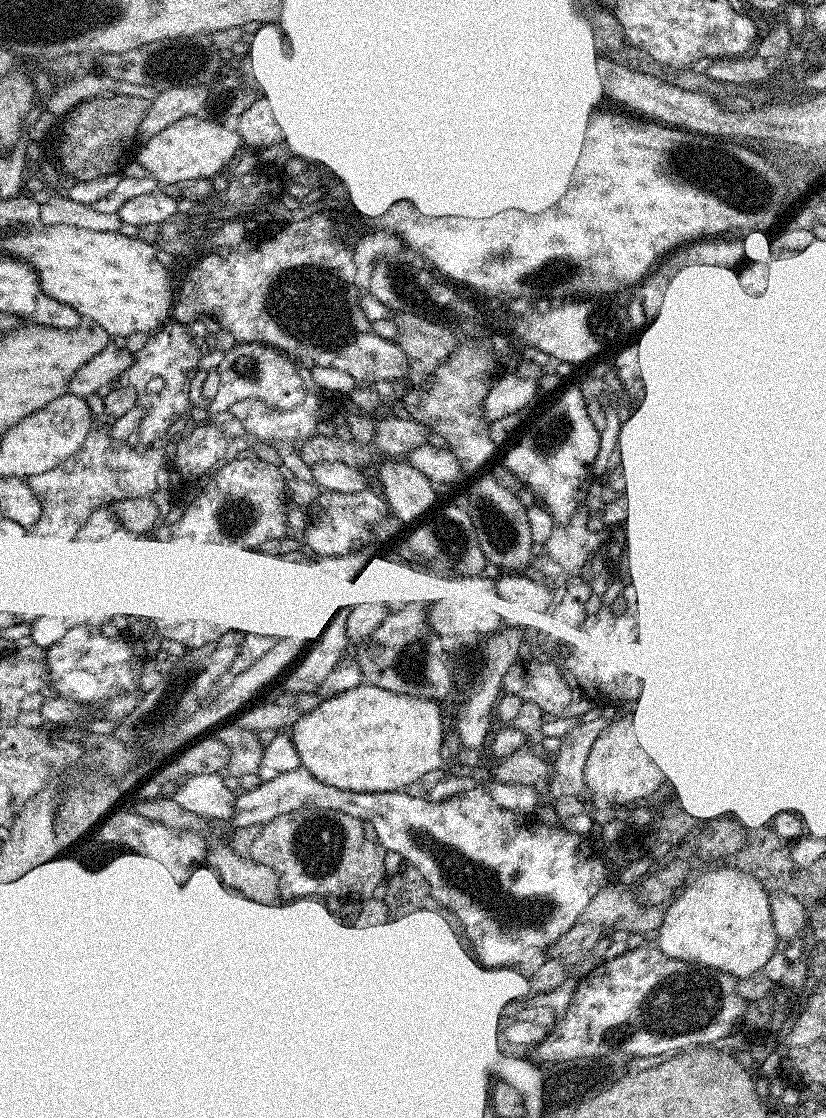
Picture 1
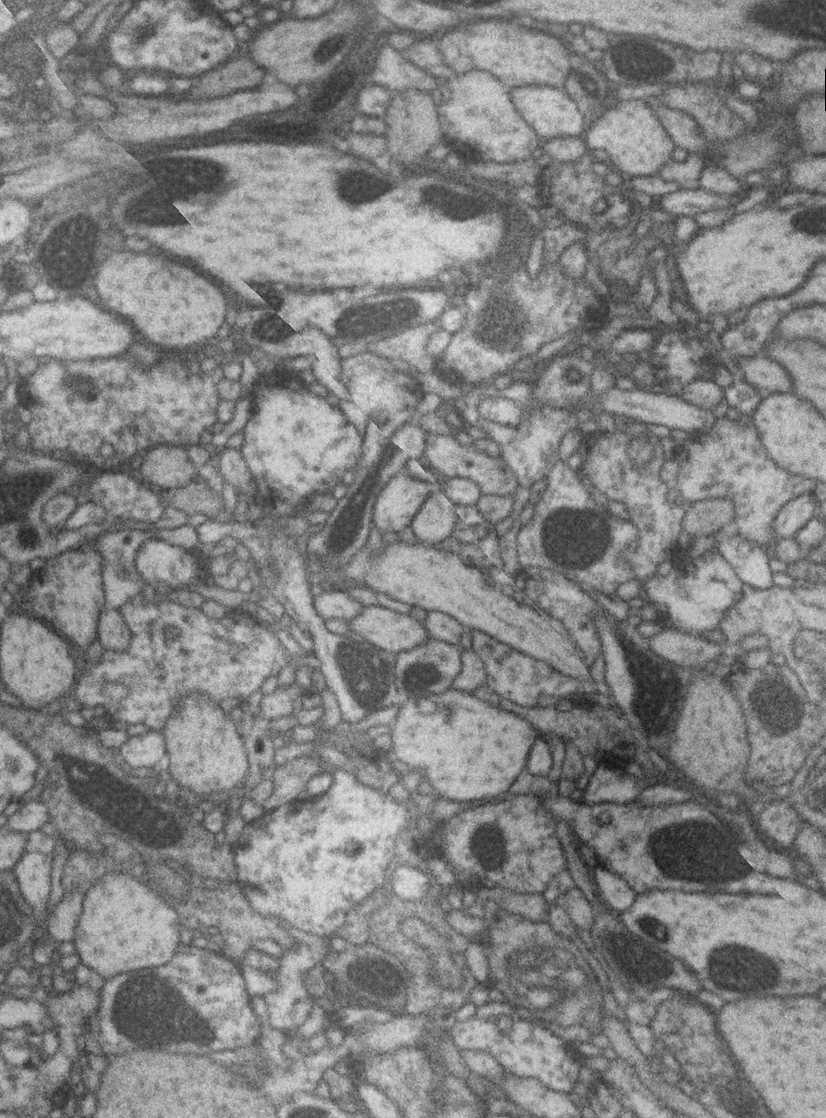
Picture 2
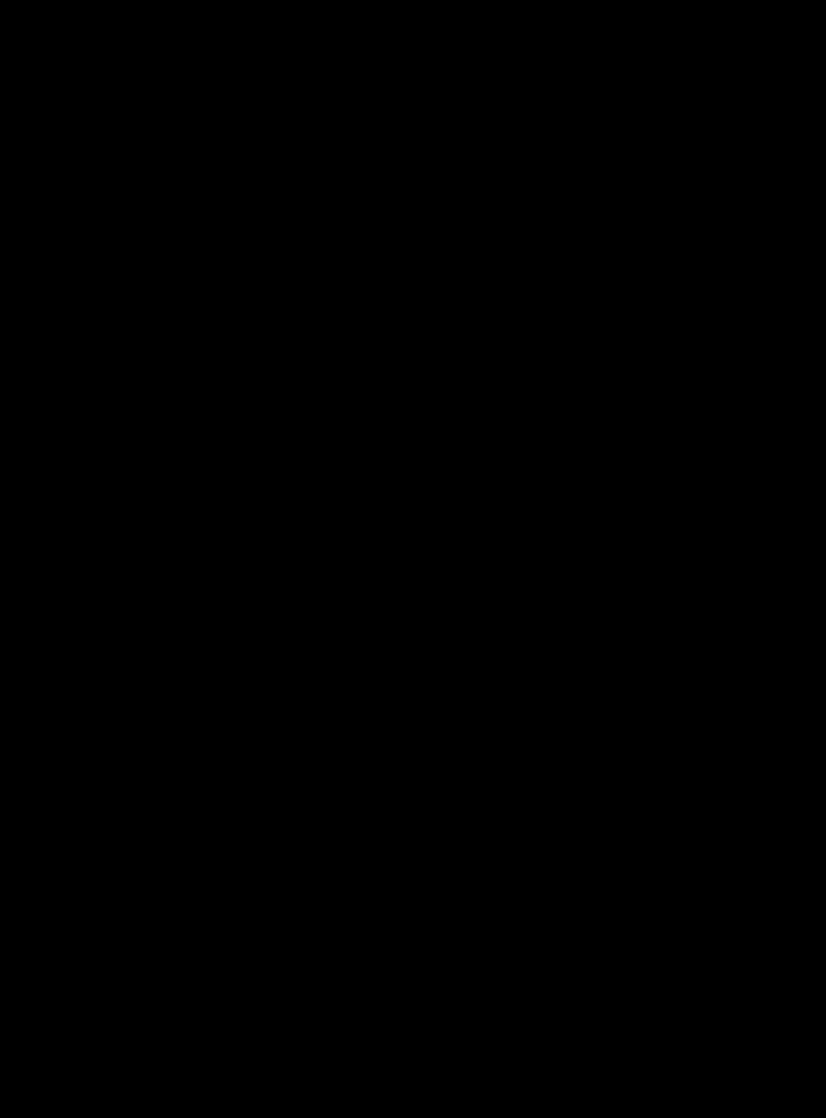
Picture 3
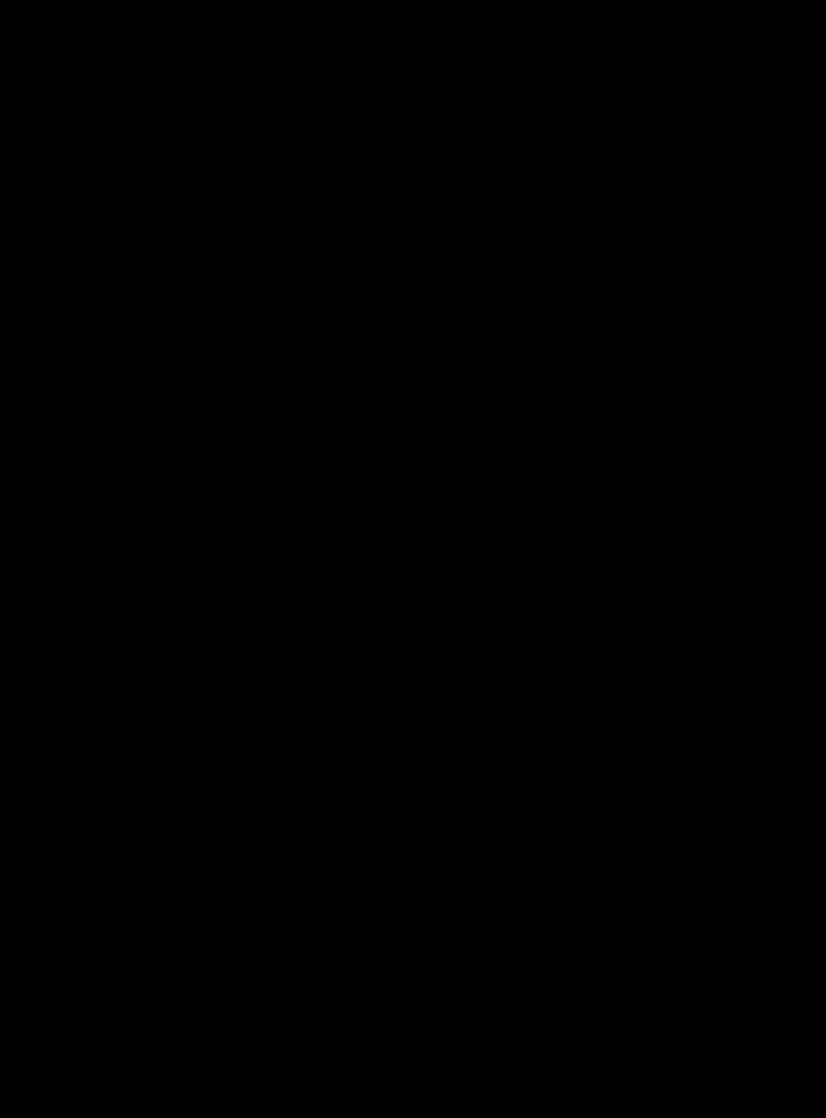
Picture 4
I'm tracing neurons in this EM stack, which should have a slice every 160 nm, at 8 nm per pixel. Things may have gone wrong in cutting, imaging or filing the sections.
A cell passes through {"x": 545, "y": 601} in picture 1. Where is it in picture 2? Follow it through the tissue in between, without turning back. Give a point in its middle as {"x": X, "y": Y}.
{"x": 330, "y": 605}

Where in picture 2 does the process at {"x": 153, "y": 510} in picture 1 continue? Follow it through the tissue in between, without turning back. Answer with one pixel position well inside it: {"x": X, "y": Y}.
{"x": 706, "y": 518}

